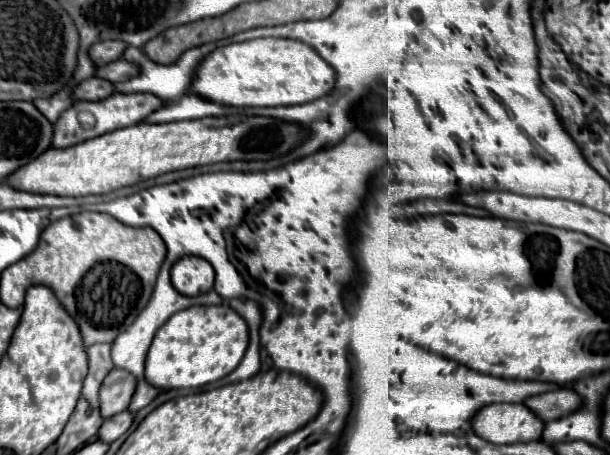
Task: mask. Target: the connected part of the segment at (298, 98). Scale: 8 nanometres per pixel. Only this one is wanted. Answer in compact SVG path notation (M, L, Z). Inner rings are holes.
M258 38L208 54L198 66L190 90L228 106L292 106L326 96L334 82L334 68L312 46L288 38Z

